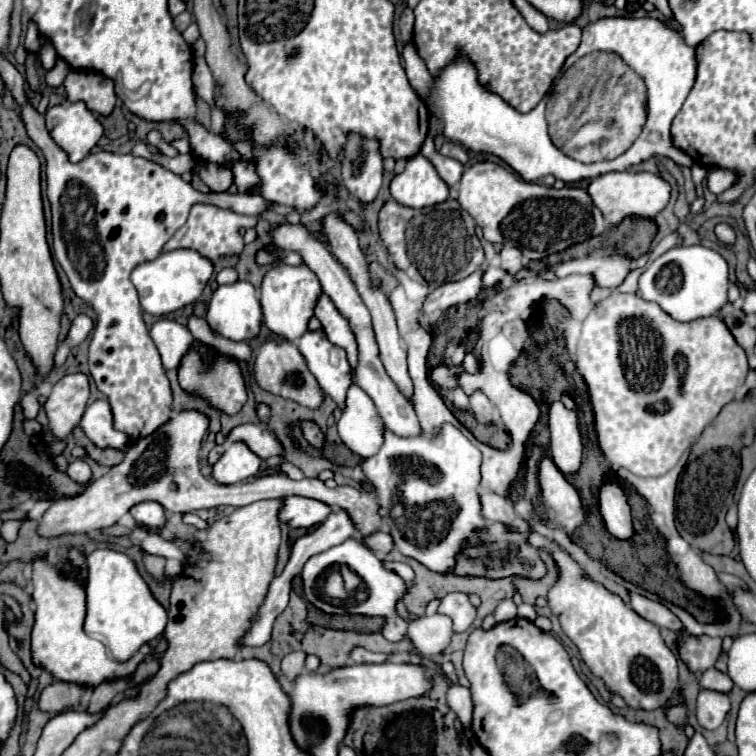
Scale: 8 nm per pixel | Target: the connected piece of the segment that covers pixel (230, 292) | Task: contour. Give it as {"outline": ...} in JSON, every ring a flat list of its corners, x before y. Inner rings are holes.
{"outline":[[244,280,218,286,212,294,206,320,216,332,230,340,250,340,258,336,262,310,256,288]]}

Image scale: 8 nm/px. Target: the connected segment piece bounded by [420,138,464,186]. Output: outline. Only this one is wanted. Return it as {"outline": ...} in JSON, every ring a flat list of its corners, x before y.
{"outline":[[430,138,424,142,424,146,422,146,420,152,432,162,432,166,436,168,436,172,440,174,440,178,442,178,448,186,452,186,452,184,456,184,456,182,460,180,460,176,462,176,462,172,464,172,464,166,462,166,458,160,454,160,454,158,442,156,442,154,436,150,436,146,430,144]]}

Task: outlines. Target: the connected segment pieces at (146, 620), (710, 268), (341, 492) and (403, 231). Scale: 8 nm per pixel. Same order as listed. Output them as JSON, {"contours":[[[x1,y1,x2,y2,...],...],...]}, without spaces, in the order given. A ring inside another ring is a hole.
{"contours":[[[94,550,88,556,88,612,84,630,86,634,102,634,116,660,128,660,142,644,162,636,168,616,166,610,154,600,148,584,138,574,134,562,116,550]],[[676,246,656,258,640,276,640,296,656,302,674,320,690,322,704,316,714,316,726,302,728,290,726,260,706,246]],[[196,408,174,412,170,420,162,424,156,432,134,442,132,448,126,452,124,460,118,466,112,466,106,476,92,480,84,496,76,496,76,500,52,502,52,506,38,520,38,534,44,538,58,538,66,534,90,534,94,530,104,530,116,524,124,514,128,514,132,506,146,500,154,500,162,504,168,512,184,514,200,508,216,508,222,504,246,506,256,500,276,498,276,496,286,498,294,494,316,498,330,506,348,508,348,512,352,512,352,520,360,524,360,530,364,532,364,536,376,530,382,530,376,498,368,492,362,492,350,486,338,486,330,490,318,478,292,480,288,476,264,476,250,484,222,486,204,478,200,472,200,446,202,446,202,438,208,434,208,426,210,426,210,418]],[[388,200,380,210,378,230,392,262,424,286,440,286,444,282,462,280,484,264,484,250,476,236,476,222,456,200,446,200,424,210,412,210]]]}

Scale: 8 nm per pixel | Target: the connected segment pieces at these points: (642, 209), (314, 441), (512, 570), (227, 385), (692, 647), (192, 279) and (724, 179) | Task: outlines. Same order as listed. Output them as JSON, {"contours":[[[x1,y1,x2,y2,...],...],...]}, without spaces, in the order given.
{"contours":[[[608,172,590,182,586,188,592,196,594,204,600,208,608,224,616,226,626,216,642,216,642,218,654,218,670,200,670,182,664,180,660,174,654,172]],[[304,422,302,424,302,434,304,434,304,440,310,446,314,446,314,448,322,446,322,432,320,432,320,428,314,422]],[[488,524,488,532,482,534,484,544,476,548,468,548,458,556,458,564,454,574,464,576,486,576,486,578,504,578,504,576,528,576,542,578,546,574,544,562,540,560,540,552,526,542,524,534,510,534,502,524]],[[190,350,184,358,182,358,182,364,178,368,178,380,180,380,180,386,186,390,186,392,196,392,196,394,202,394,210,404,214,404,216,408,220,408,222,412,226,414,236,414,244,402,246,402,246,384,244,384,244,378,240,374,240,368,234,360,228,360,226,356,222,356,220,352,214,356,214,364,212,364,212,370,204,374,204,368,202,368,202,360,200,360,200,354,196,350]],[[686,636,678,648,680,648,680,658,694,670,696,674,708,670,714,666,718,654,720,654,720,638,710,638,710,636]],[[196,250,162,252,150,262,142,262,132,270,132,284,138,290,140,306,152,316,166,316,196,302,214,272,214,262,200,256]],[[724,168,710,172,708,178,706,178,706,184,708,184,708,188,710,188,714,194,722,194,722,192,728,190,734,182,736,182,736,172,724,170]]]}

